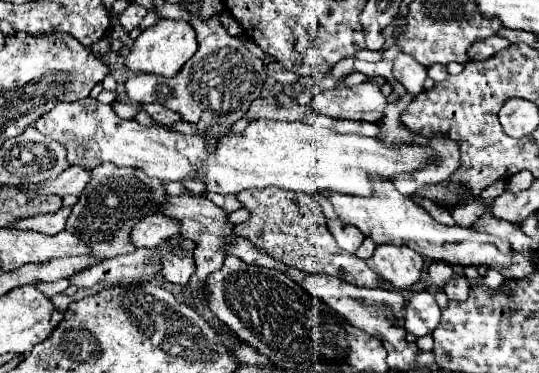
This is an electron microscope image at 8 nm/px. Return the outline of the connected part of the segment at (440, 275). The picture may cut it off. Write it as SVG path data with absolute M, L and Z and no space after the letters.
M430 262L428 266L428 282L436 288L442 288L448 280L454 278L454 270L448 264L440 264L440 262Z

